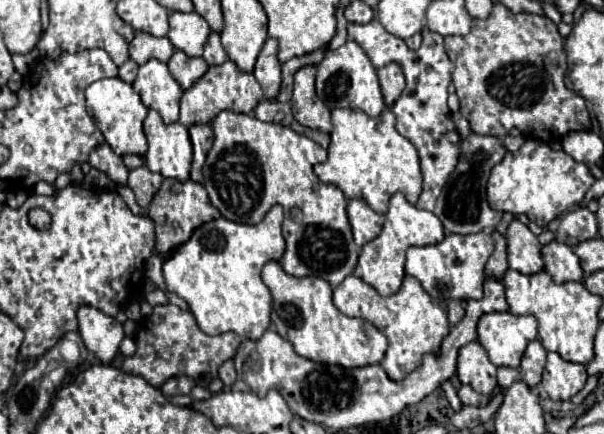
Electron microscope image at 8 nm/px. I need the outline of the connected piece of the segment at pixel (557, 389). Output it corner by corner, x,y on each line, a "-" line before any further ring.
548,353
548,361
542,375
542,387
550,399
566,401
576,395
586,383
586,367
580,363
564,361
558,353

